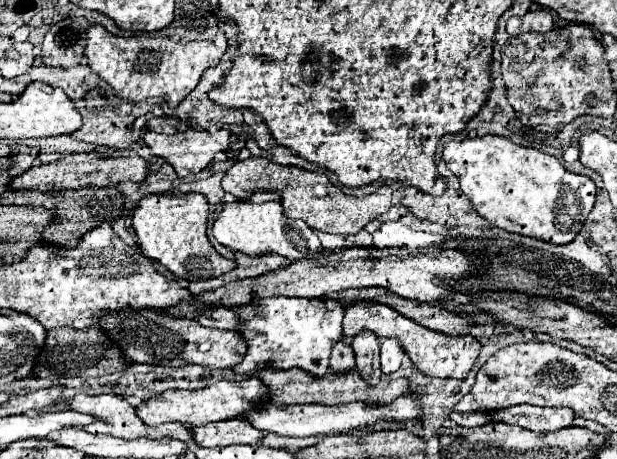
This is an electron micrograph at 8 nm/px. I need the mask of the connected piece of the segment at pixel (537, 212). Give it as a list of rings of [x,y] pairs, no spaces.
[[[500,134],[464,138],[460,142],[450,140],[442,158],[458,176],[460,188],[472,200],[476,212],[506,232],[568,244],[594,206],[596,186],[588,176],[568,172],[556,156],[518,146]]]

